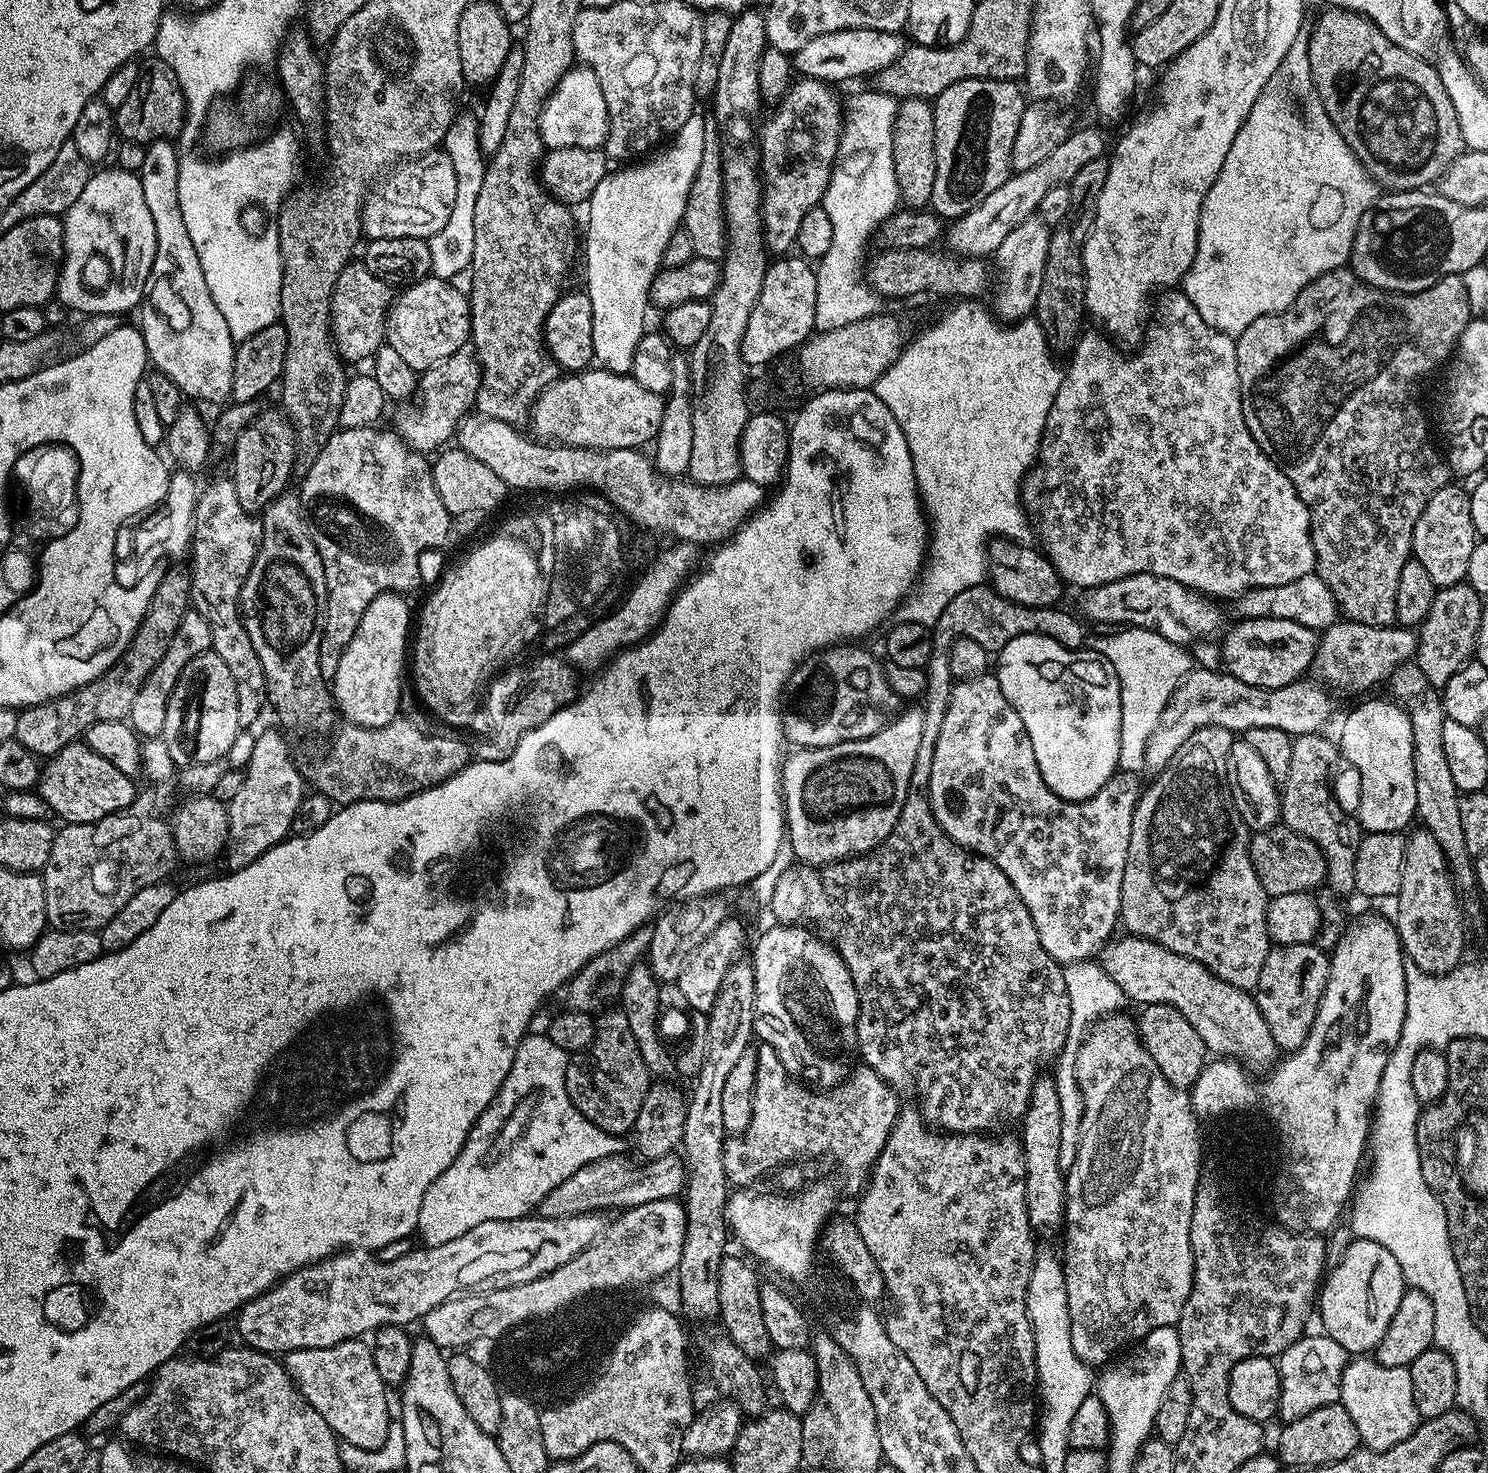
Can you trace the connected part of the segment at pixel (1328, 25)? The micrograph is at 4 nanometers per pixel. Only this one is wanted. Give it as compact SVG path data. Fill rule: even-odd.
M1329 6L1308 32L1308 53L1315 95L1319 96L1326 114L1332 119L1334 126L1350 146L1350 150L1359 158L1364 169L1370 173L1381 189L1394 192L1427 189L1435 185L1442 173L1450 166L1450 162L1454 162L1454 158L1458 158L1458 154L1465 151L1462 126L1458 126L1458 114L1454 114L1454 102L1450 102L1450 94L1446 94L1446 86L1442 86L1442 78L1438 74L1435 63L1429 62L1425 57L1414 55L1410 50L1402 50L1402 46L1394 46L1394 42L1390 42L1390 38L1386 38L1386 34L1382 34L1382 30L1378 30L1378 26L1372 24L1362 14Z

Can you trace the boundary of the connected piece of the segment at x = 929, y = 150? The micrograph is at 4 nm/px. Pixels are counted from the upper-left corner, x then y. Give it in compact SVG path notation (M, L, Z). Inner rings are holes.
M907 97L896 105L896 122L894 124L894 178L898 182L900 199L903 207L924 210L932 203L934 190L934 174L938 174L936 161L936 143L934 142L933 105L927 100Z

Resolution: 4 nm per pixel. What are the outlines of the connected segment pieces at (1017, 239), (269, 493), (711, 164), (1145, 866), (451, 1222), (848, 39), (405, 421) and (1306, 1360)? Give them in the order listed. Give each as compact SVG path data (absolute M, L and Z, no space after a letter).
M1035 214L1026 218L1024 222L1018 222L1018 226L1014 226L1010 234L1006 234L1002 246L998 246L994 261L996 260L1000 277L997 280L995 277L994 280L990 308L1001 321L1016 322L1033 315L1038 290L1042 290L1042 270L1046 270L1046 250L1050 250L1051 237L1050 225Z
M280 410L261 411L244 427L231 452L230 479L234 482L234 490L238 490L238 502L242 502L242 510L253 514L263 513L269 502L285 491L289 485L288 479L294 476L298 449L296 430L291 420Z
M712 126L704 129L702 162L698 162L698 174L694 174L694 182L686 198L682 230L690 234L697 256L723 261L724 251L728 248L728 224L724 220L724 162L717 129Z
M1210 725L1195 730L1179 747L1170 762L1155 777L1152 785L1143 789L1140 801L1134 810L1134 822L1130 826L1130 850L1126 854L1126 870L1122 870L1122 894L1120 895L1120 919L1129 933L1141 936L1147 940L1166 946L1166 950L1174 950L1174 954L1190 958L1202 966L1206 966L1218 978L1230 982L1230 986L1238 986L1245 990L1255 989L1258 978L1262 974L1262 966L1268 957L1270 941L1266 930L1266 910L1268 909L1269 894L1258 882L1258 874L1254 870L1254 862L1250 858L1250 833L1242 814L1236 809L1232 800L1232 785L1228 783L1228 759L1234 732L1220 725Z
M529 1034L517 1046L516 1053L512 1059L512 1069L506 1074L502 1086L493 1100L488 1103L484 1113L474 1122L474 1126L470 1130L470 1134L466 1138L458 1158L454 1158L454 1162L450 1162L450 1166L446 1170L442 1170L442 1174L432 1183L430 1190L426 1190L426 1194L422 1198L422 1206L418 1210L416 1232L418 1236L424 1239L421 1241L427 1247L442 1246L442 1242L454 1242L454 1238L459 1238L461 1234L466 1234L466 1230L474 1230L474 1226L482 1226L482 1222L523 1220L525 1216L540 1205L542 1198L546 1198L546 1194L550 1194L550 1190L554 1190L554 1186L562 1186L562 1182L566 1182L566 1178L570 1178L570 1174L574 1174L574 1170L582 1170L582 1166L586 1166L590 1162L601 1160L607 1156L615 1156L621 1151L621 1141L617 1137L604 1132L598 1126L594 1126L594 1122L587 1120L574 1106L574 1102L570 1102L570 1098L566 1094L566 1066L569 1059L569 1053L564 1052L558 1046L554 1046L554 1042L550 1042L550 1038L546 1034L540 1034L540 1036Z
M851 28L850 30L834 30L830 34L818 34L818 38L810 38L802 50L794 53L794 68L801 77L811 80L822 80L825 84L839 85L839 80L856 80L859 76L875 77L877 72L886 70L900 57L906 47L906 40L899 32L886 30L870 30L869 28Z
M468 350L456 352L440 364L430 366L419 373L420 409L402 417L400 428L398 427L404 443L421 454L429 454L428 452L432 451L435 453L441 446L447 445L455 437L460 421L473 411L479 389L480 364L476 361L475 355Z
M1305 1334L1294 1341L1285 1352L1278 1357L1278 1367L1281 1378L1281 1394L1278 1416L1284 1424L1294 1422L1298 1418L1306 1418L1314 1410L1322 1406L1340 1403L1342 1390L1342 1374L1346 1370L1350 1353L1334 1338L1327 1334L1311 1336Z

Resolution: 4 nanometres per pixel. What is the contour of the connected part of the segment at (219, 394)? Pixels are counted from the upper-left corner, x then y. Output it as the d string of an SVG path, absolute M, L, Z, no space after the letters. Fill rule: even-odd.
M155 140L146 146L145 161L142 170L137 172L142 183L142 194L150 216L154 218L155 258L151 264L144 298L140 308L142 322L140 329L146 342L149 363L159 372L166 374L185 397L198 398L208 402L227 401L232 393L233 364L236 341L230 334L226 318L214 305L210 288L198 261L197 251L187 233L186 222L182 219L182 208L178 203L178 170L180 169L180 152L174 148L172 140Z

